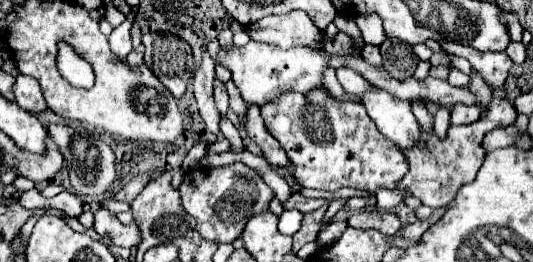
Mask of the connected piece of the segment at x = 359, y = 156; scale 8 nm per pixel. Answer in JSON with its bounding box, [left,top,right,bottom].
[260,88,408,194]

